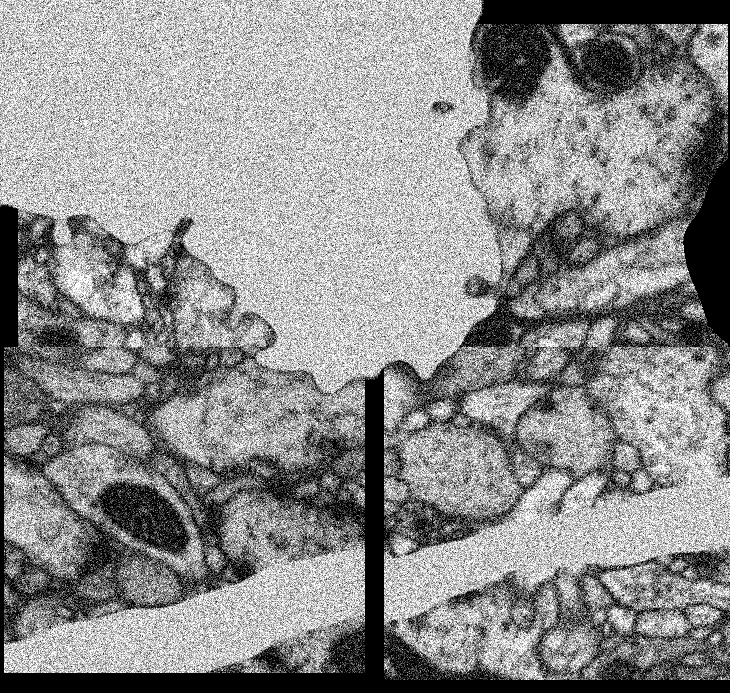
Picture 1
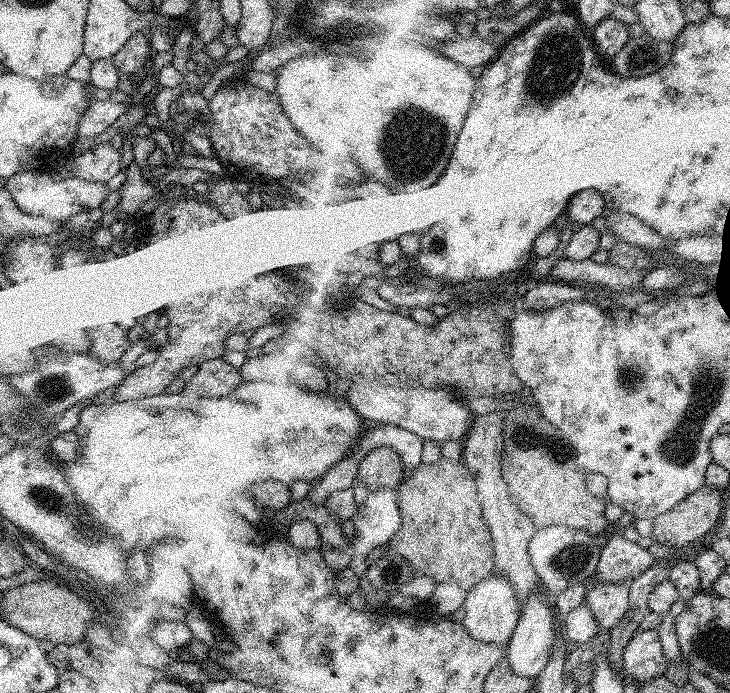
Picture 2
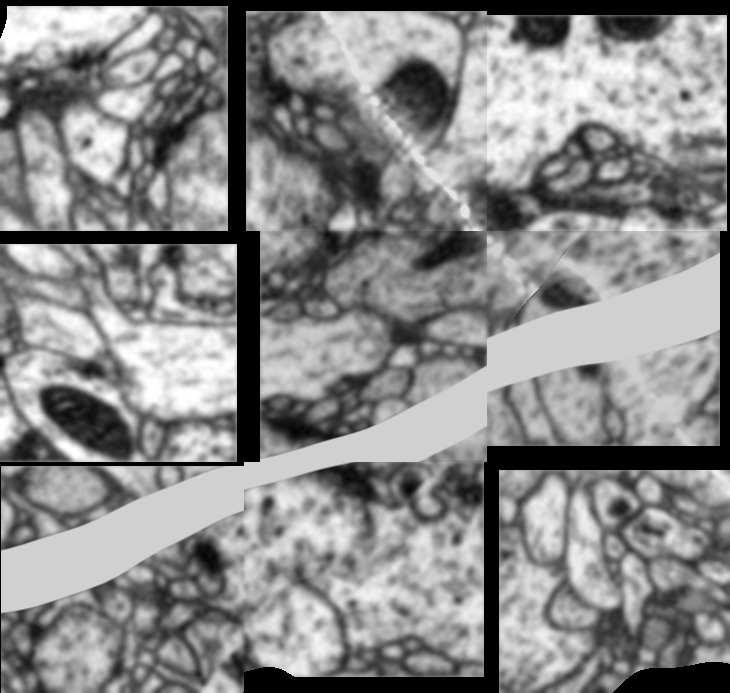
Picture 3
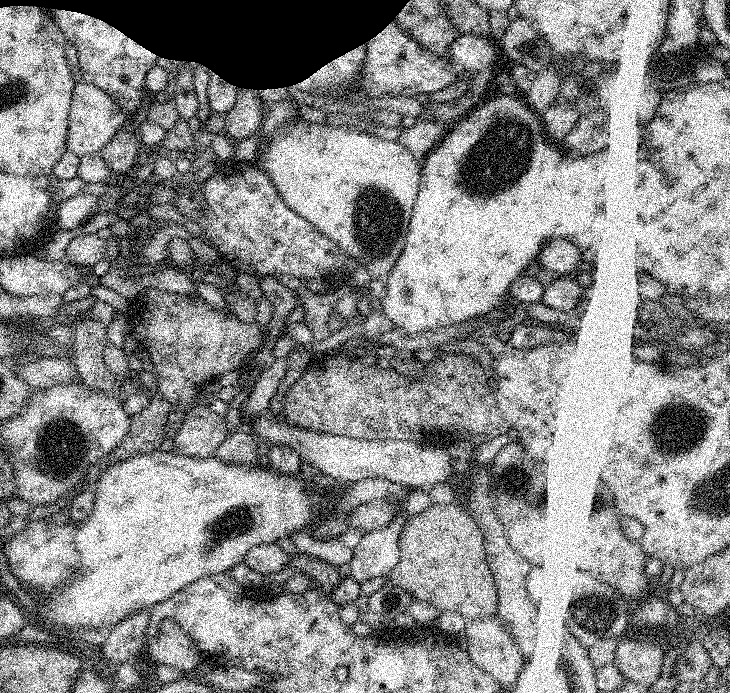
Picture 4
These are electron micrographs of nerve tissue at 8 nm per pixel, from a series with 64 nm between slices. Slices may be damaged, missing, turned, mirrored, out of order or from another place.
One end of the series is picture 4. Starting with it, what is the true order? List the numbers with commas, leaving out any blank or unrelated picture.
4, 2, 3, 1

